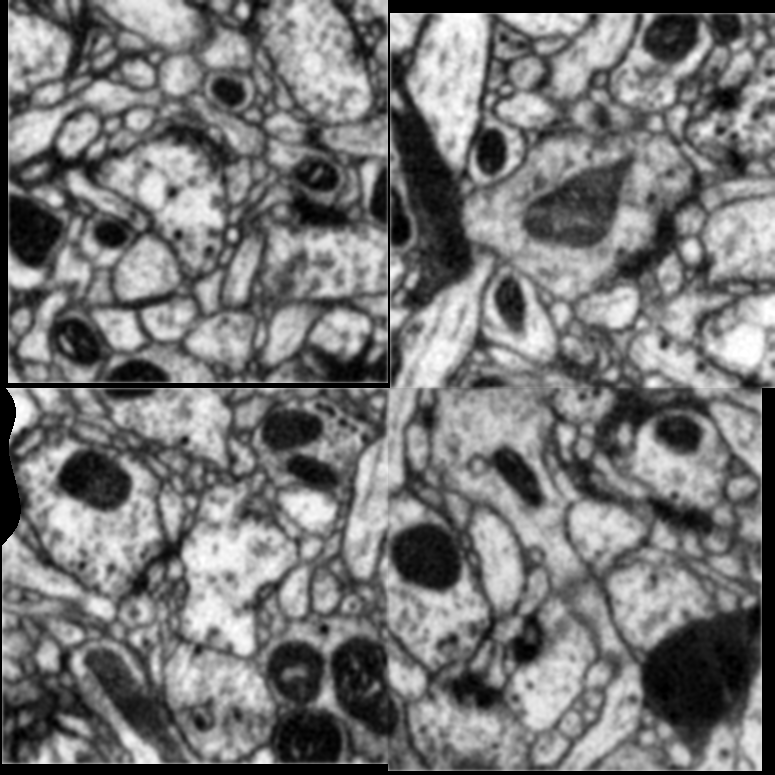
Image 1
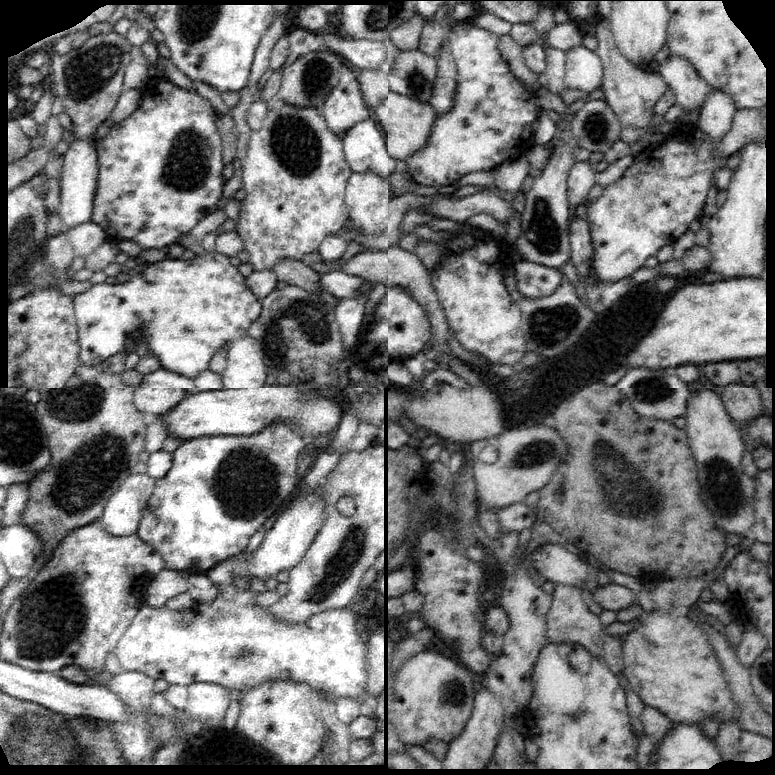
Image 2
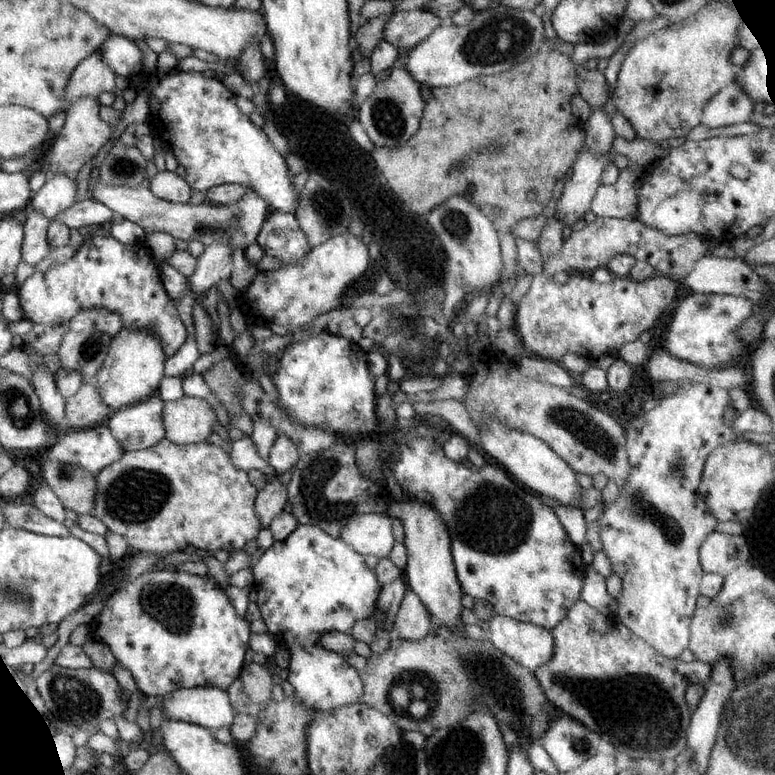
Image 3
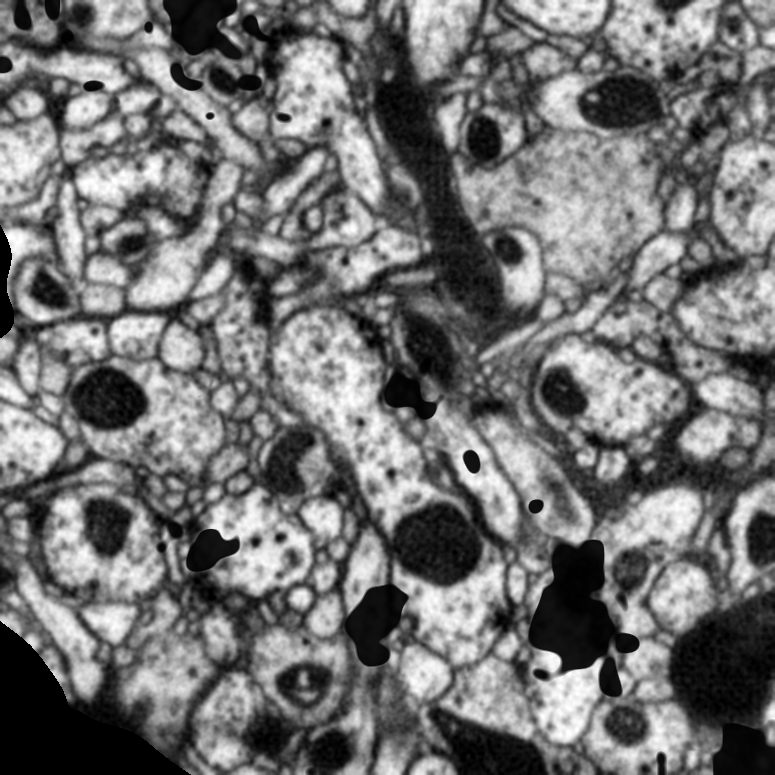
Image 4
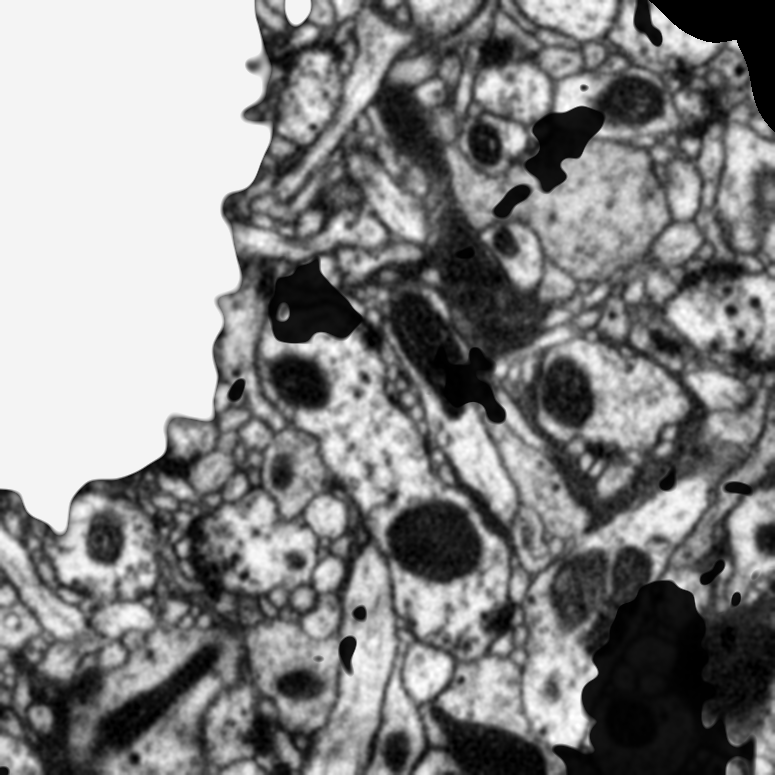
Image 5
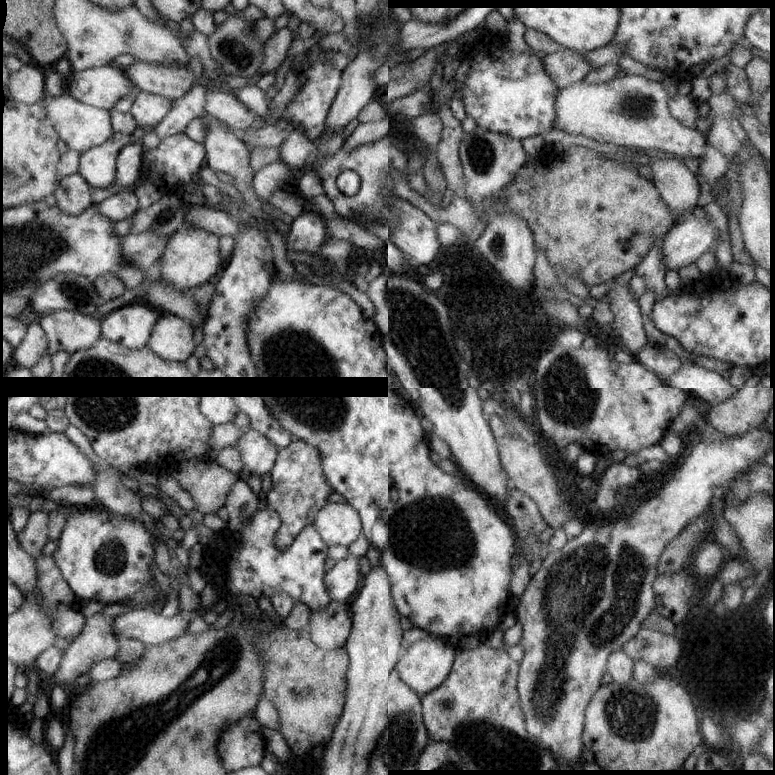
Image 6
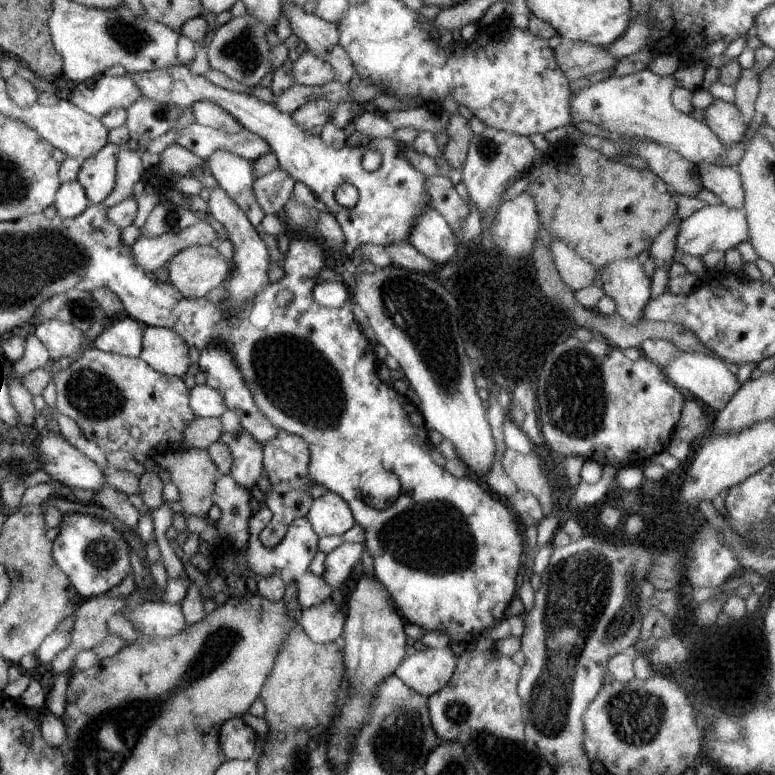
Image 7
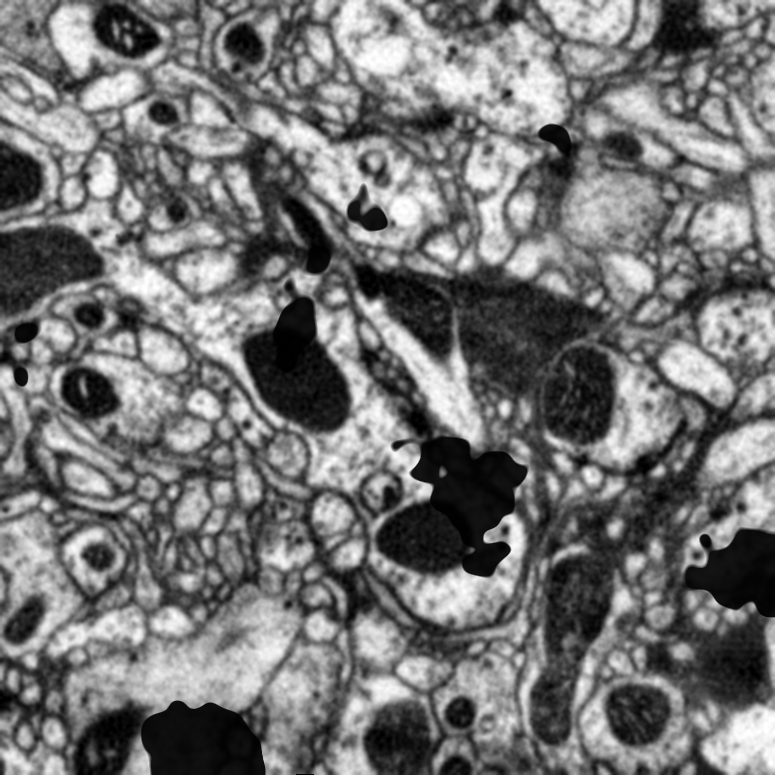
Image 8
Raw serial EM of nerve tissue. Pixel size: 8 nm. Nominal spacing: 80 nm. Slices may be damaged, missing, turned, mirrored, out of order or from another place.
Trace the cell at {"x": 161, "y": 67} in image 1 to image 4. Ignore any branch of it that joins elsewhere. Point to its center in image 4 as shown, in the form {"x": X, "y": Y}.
{"x": 142, "y": 98}

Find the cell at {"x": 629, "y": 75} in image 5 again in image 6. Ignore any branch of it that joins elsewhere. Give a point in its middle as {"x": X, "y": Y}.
{"x": 633, "y": 111}

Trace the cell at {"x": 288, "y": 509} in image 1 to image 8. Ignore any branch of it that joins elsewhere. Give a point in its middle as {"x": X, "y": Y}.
{"x": 329, "y": 514}

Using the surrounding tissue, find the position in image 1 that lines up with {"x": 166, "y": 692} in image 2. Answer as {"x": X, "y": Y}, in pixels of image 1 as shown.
{"x": 589, "y": 700}

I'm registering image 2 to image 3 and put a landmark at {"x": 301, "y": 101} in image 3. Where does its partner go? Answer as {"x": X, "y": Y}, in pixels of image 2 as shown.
{"x": 666, "y": 307}

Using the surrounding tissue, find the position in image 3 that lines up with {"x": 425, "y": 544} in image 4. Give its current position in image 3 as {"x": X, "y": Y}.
{"x": 478, "y": 521}

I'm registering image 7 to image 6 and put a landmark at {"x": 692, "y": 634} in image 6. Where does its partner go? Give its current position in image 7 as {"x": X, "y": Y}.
{"x": 694, "y": 639}

